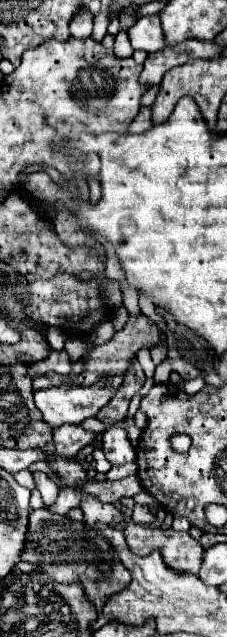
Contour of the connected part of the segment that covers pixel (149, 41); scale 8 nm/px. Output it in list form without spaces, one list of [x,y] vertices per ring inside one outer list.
[[[141,16],[141,20],[129,28],[129,42],[133,50],[145,50],[147,54],[159,52],[165,46],[159,16]]]

